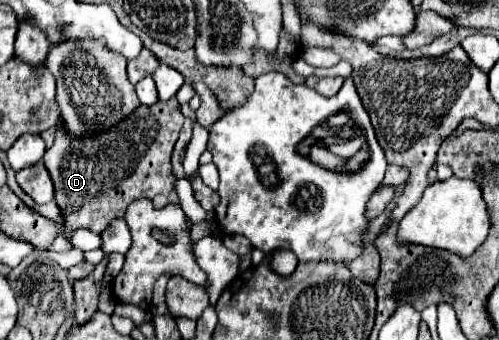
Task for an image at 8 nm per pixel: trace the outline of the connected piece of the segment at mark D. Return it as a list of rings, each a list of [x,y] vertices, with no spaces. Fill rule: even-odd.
[[[170,99],[166,103],[158,101],[152,107],[138,105],[130,115],[126,115],[116,125],[108,127],[106,131],[100,131],[96,135],[86,137],[74,137],[66,131],[64,123],[58,121],[56,127],[56,139],[50,149],[44,153],[44,165],[52,177],[54,183],[54,201],[60,207],[60,213],[64,217],[62,225],[62,237],[70,241],[72,233],[76,229],[90,229],[94,233],[102,233],[112,219],[124,217],[126,207],[136,199],[150,199],[156,209],[162,209],[170,203],[178,203],[176,195],[176,177],[172,173],[172,149],[178,139],[178,133],[182,129],[184,115],[180,113],[180,105],[176,99]]]

